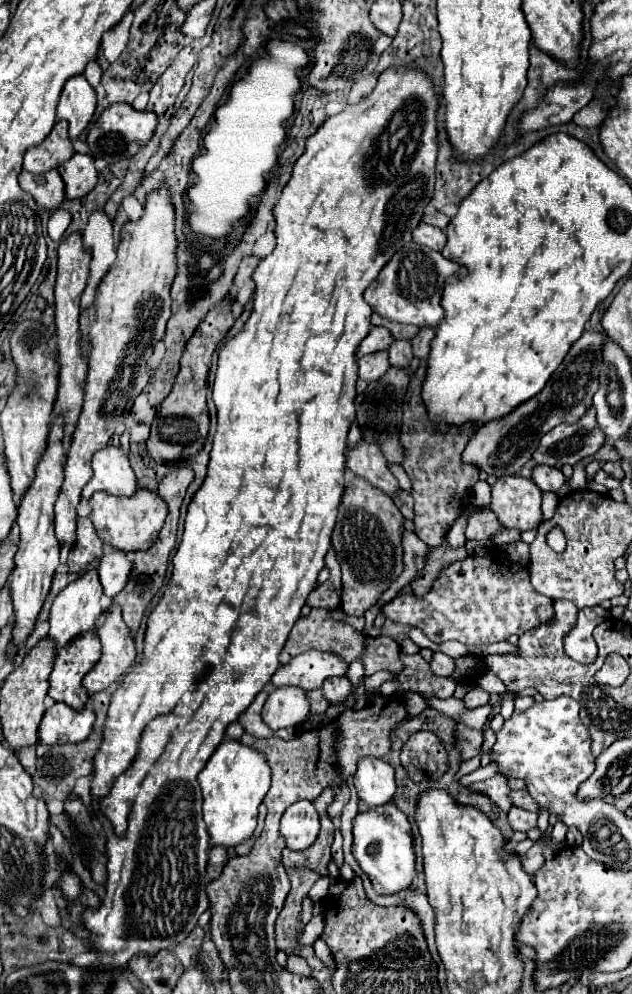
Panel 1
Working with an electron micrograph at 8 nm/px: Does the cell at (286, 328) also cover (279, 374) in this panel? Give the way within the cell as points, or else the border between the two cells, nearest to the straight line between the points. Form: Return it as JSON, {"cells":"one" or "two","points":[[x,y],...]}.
{"cells":"one","points":[[279,350],[285,366]]}

